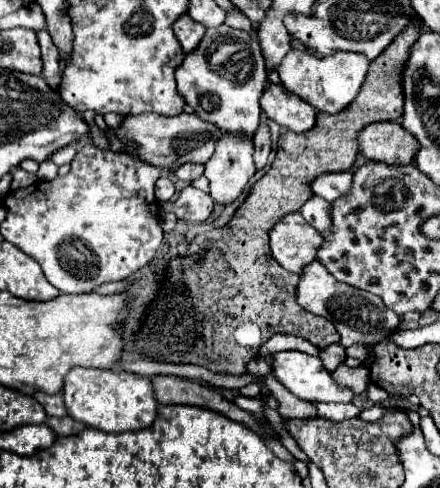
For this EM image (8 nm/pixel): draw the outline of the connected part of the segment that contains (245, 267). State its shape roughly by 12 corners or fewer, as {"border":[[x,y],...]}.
{"border":[[412,22],[354,102],[286,132],[224,242],[174,258],[138,334],[156,362],[242,374],[274,334],[336,344],[268,232],[402,118]]}

